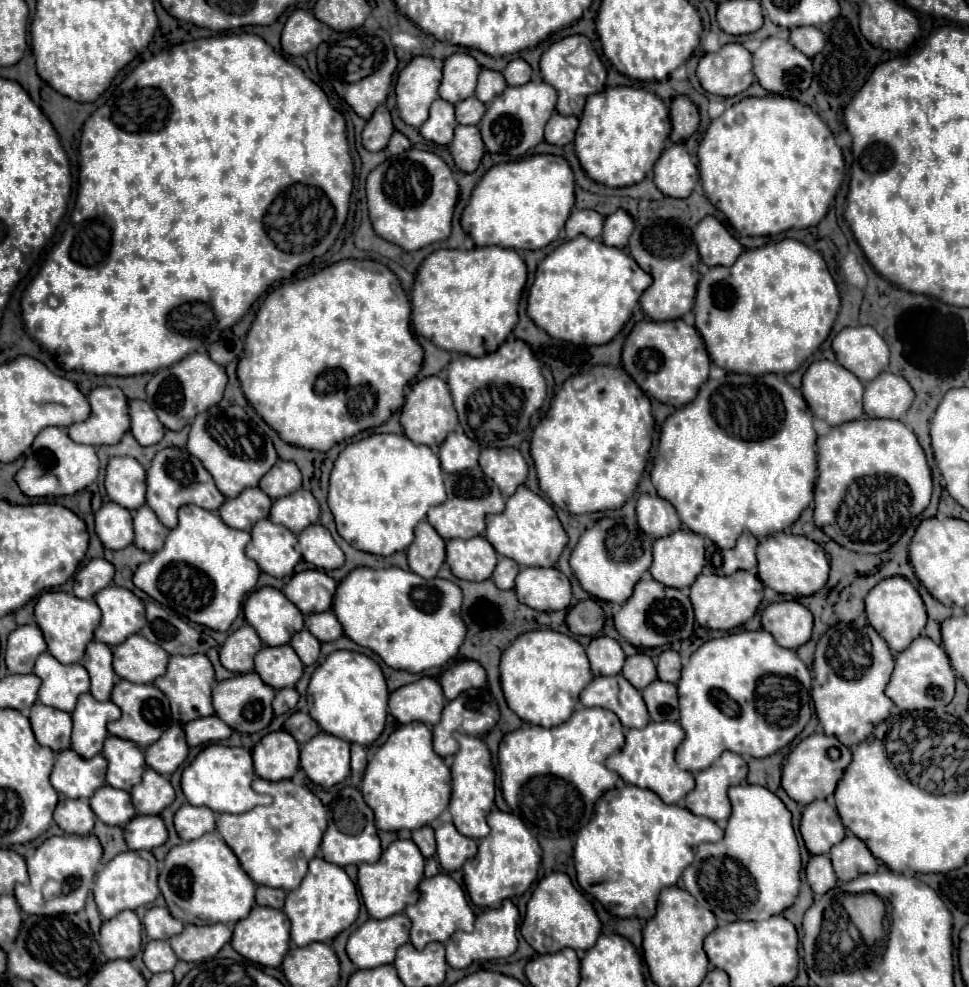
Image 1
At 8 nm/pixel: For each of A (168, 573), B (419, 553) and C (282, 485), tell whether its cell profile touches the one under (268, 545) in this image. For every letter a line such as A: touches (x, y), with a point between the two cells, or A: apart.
A: touches (250, 557)
B: apart
C: apart

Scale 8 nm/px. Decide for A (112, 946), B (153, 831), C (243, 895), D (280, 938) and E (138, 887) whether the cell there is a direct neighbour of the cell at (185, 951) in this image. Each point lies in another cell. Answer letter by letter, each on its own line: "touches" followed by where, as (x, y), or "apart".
A: apart
B: apart
C: touches (209, 923)
D: touches (231, 934)
E: apart

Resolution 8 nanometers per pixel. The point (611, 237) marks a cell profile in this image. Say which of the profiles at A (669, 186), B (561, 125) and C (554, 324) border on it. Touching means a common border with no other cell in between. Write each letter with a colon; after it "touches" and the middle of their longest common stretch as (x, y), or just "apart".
A: apart
B: apart
C: touches (611, 245)

